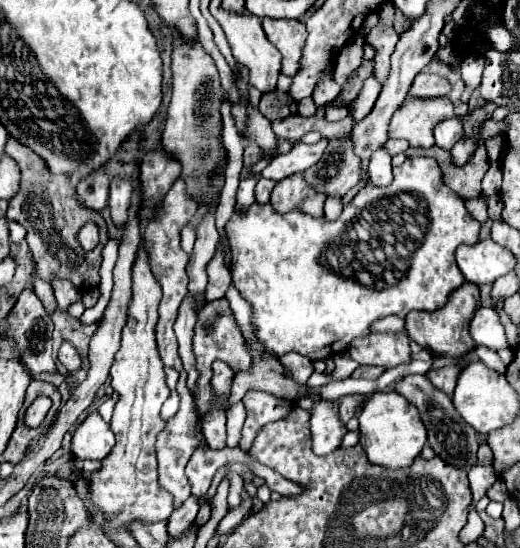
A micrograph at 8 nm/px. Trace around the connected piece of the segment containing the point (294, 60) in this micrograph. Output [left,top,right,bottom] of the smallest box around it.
[262,21,306,77]

